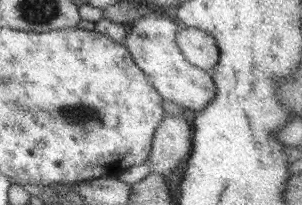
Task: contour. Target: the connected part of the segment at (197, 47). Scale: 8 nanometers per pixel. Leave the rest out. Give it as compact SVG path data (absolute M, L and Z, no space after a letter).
M182 23L181 29L177 32L177 45L186 60L196 68L211 73L218 65L218 47L215 38L207 32Z

